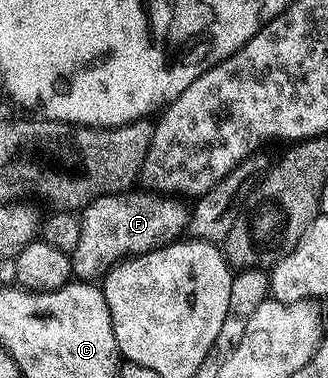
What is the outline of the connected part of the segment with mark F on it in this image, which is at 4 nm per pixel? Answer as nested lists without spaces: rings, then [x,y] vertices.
[[[131,189],[115,195],[102,195],[85,207],[81,212],[82,229],[80,242],[70,255],[73,274],[82,281],[98,281],[111,267],[121,263],[127,256],[142,255],[145,251],[155,251],[170,243],[181,240],[187,234],[191,222],[191,208],[185,207],[183,200],[174,193],[163,193],[153,189]]]

